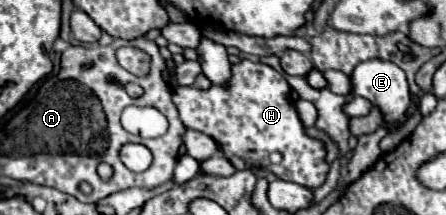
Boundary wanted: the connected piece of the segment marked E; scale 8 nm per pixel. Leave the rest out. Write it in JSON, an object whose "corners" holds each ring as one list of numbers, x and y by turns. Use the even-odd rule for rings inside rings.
{"corners":[[375,58,375,60,365,60,365,62,357,64,351,74,351,84,353,84,355,96,363,96,375,108,379,108,379,112,383,114,385,128,395,128,407,120,407,112,411,106,411,92,409,92,405,72,399,66,395,66,393,62,385,62,385,60]]}

